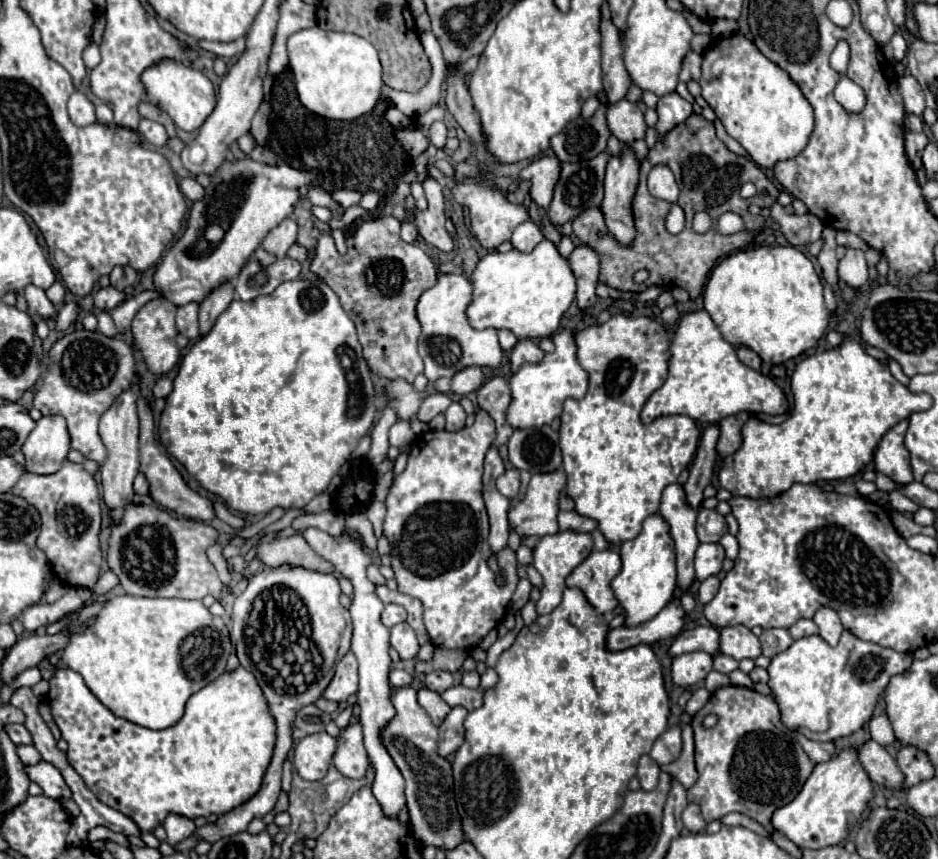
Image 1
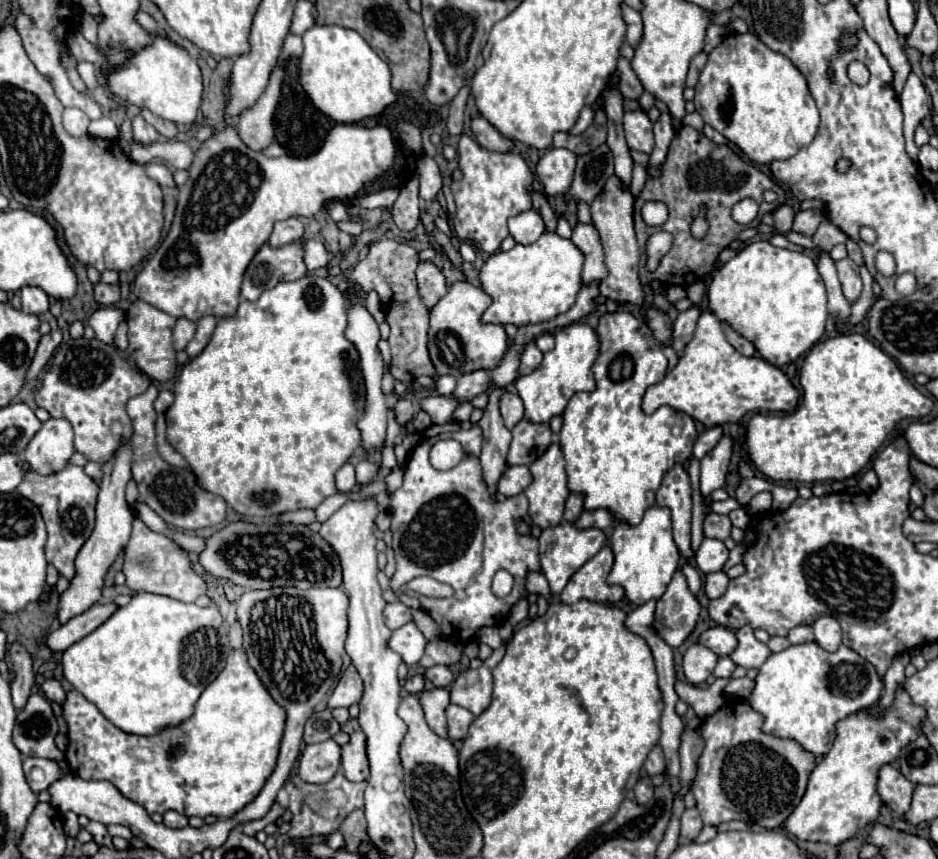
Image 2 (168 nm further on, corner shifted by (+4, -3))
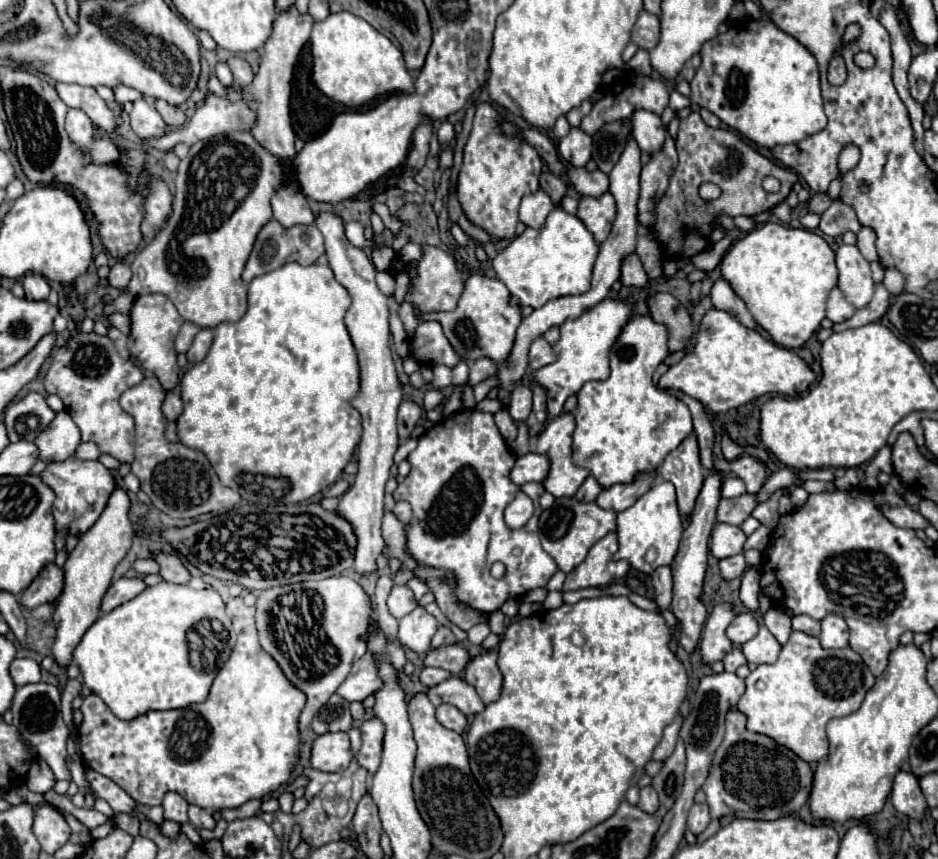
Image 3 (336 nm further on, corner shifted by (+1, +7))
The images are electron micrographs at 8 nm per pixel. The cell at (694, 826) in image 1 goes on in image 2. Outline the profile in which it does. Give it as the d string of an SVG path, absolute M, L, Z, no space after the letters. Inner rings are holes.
M685 809L685 813L681 815L681 837L693 841L703 829L701 817L697 809Z

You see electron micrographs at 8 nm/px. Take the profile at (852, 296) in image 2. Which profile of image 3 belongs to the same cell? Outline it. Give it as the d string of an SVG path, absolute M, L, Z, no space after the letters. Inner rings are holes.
M840 245L836 249L836 267L838 267L838 287L846 299L862 309L870 303L874 293L874 281L868 261L860 255L856 245Z

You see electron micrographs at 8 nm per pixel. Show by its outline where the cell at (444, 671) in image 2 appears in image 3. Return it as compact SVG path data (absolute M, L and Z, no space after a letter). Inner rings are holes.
M448 645L448 647L432 649L426 655L424 665L426 667L440 667L440 669L450 671L452 675L460 675L468 661L470 661L468 651L462 645Z

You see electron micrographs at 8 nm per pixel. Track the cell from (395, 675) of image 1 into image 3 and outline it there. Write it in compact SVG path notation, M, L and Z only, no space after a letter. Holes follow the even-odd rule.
M424 667L424 669L420 671L420 683L422 683L424 687L434 687L434 685L446 681L448 677L450 677L448 671L436 669L436 667Z

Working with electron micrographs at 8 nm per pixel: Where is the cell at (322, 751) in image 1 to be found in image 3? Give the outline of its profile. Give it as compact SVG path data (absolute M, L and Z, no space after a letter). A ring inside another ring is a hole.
M326 733L312 745L310 765L318 771L342 773L352 761L352 749L346 733Z

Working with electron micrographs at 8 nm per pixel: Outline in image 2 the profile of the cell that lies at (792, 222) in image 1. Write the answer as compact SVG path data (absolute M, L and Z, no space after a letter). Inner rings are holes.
M813 209L811 211L799 211L795 215L795 221L793 221L793 231L799 231L799 233L811 237L815 233L815 229L819 227L821 219L823 219L821 211L813 211Z

